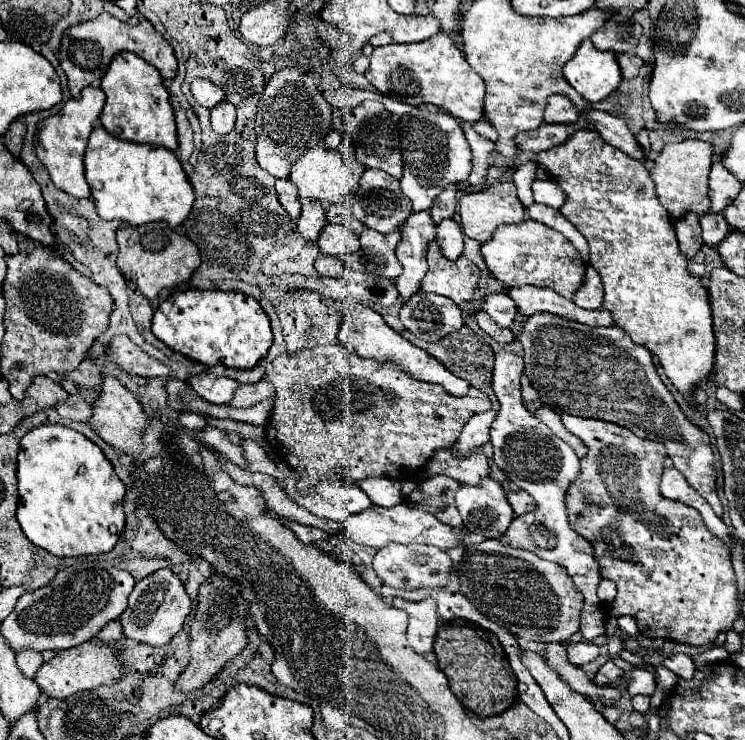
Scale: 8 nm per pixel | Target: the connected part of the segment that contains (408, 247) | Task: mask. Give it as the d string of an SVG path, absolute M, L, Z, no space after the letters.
M427 211L411 213L409 219L401 225L401 241L395 249L399 263L403 265L403 273L395 279L399 295L403 301L419 291L423 273L427 271L427 247L435 239L435 223Z

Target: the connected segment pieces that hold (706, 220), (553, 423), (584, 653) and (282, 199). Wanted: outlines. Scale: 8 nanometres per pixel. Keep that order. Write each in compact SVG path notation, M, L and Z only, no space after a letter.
M705 213L701 217L701 237L703 237L703 245L707 247L717 247L727 235L729 235L729 229L727 229L727 221L723 217L715 217L713 213Z
M539 407L539 409L535 411L535 417L537 417L539 421L543 421L543 423L545 423L557 437L561 437L567 445L571 445L579 457L587 455L587 447L583 445L583 441L581 441L579 437L575 437L573 433L569 433L569 431L563 427L561 417L559 417L555 411L551 411L551 409L547 409L547 407Z
M583 641L583 643L567 643L565 645L569 661L575 665L587 665L599 657L599 647L595 643Z
M277 179L277 183L275 183L275 191L277 191L277 199L279 199L279 203L281 203L283 209L289 213L289 217L291 217L291 219L297 219L299 213L301 213L301 203L299 203L299 199L297 199L295 187L293 187L287 179L283 179L283 181Z

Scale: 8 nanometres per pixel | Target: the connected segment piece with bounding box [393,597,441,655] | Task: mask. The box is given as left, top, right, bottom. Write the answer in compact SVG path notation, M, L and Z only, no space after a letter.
M427 597L423 601L405 601L405 599L393 599L395 607L401 607L409 613L409 627L407 627L407 639L411 643L411 647L421 653L427 655L433 651L433 641L435 641L435 633L439 629L439 617L435 613L435 599Z

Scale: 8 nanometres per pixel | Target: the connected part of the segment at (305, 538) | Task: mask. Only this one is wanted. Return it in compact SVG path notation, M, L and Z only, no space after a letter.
M283 521L283 523L289 525L289 529L295 533L295 537L299 541L303 541L303 543L317 543L323 537L327 537L327 533L321 531L321 529L317 529L317 527L307 527L307 525L301 525L301 523L295 523L295 521Z

